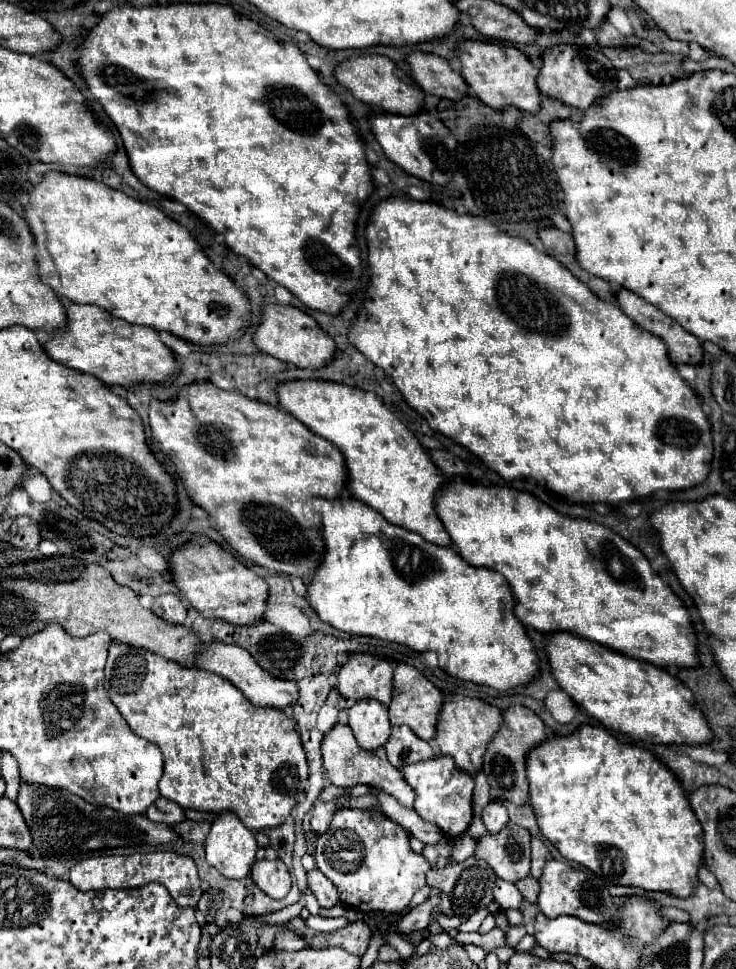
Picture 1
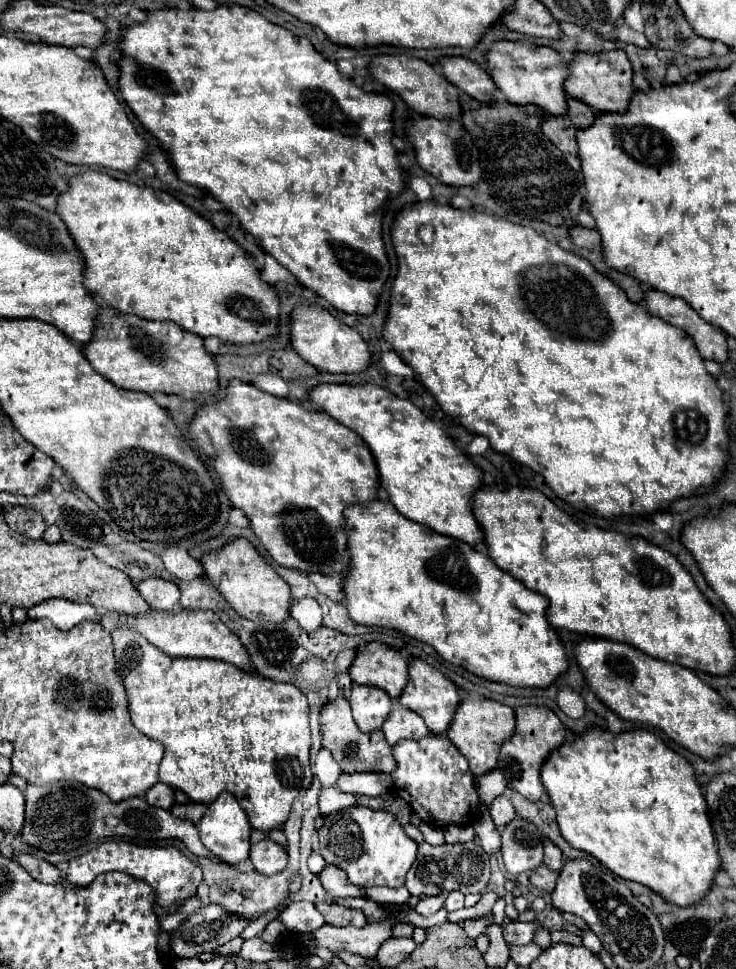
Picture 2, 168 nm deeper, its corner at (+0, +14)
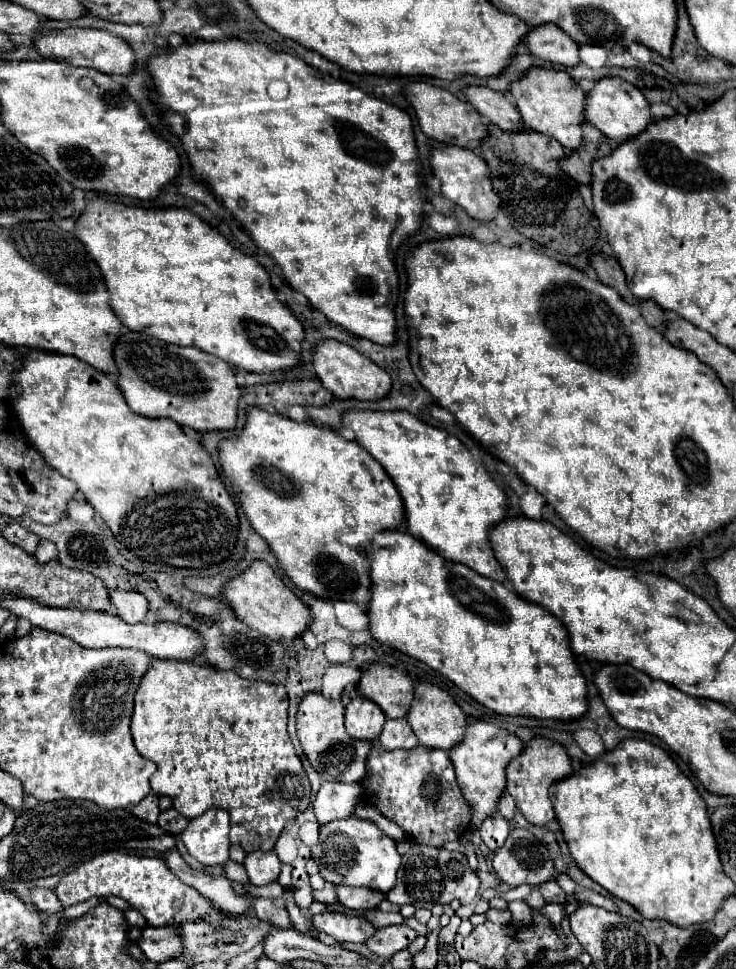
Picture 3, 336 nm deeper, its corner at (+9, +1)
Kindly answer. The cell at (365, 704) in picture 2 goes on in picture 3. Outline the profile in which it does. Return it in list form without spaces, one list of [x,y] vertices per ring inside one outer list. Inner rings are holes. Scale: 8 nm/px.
[[[355,697],[345,707],[345,729],[355,739],[377,739],[385,719],[387,717],[379,709],[379,705],[365,697]]]

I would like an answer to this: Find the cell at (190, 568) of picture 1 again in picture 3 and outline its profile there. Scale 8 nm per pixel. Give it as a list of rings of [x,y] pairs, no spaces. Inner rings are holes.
[[[255,561],[245,573],[227,581],[223,595],[227,597],[231,609],[243,623],[265,633],[267,637],[285,647],[291,645],[293,639],[301,637],[303,631],[309,629],[311,623],[309,607],[283,583],[277,571],[265,561]]]

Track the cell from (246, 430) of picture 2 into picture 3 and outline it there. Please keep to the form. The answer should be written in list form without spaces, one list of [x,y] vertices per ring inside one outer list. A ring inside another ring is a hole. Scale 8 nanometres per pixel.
[[[249,407],[247,425],[235,439],[221,441],[221,467],[237,493],[237,503],[253,529],[269,543],[279,567],[295,587],[333,601],[367,605],[371,599],[371,573],[367,553],[371,537],[381,531],[399,529],[405,523],[403,499],[381,467],[359,443],[345,441],[329,427],[297,423],[261,407]]]

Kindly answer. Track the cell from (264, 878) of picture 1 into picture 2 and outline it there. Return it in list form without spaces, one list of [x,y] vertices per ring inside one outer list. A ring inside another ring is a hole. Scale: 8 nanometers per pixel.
[[[264,838],[258,844],[252,844],[250,862],[260,874],[274,876],[288,866],[288,852],[284,846]]]

